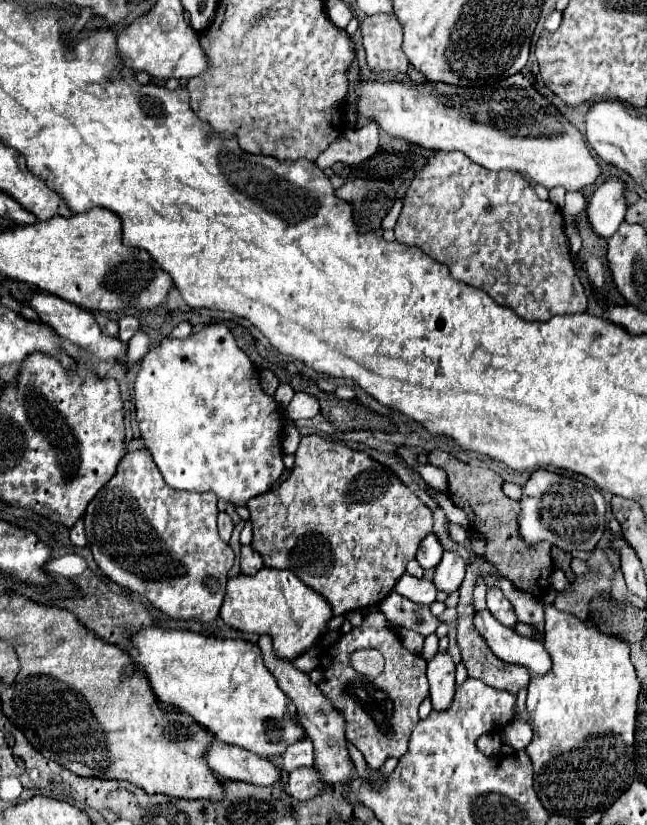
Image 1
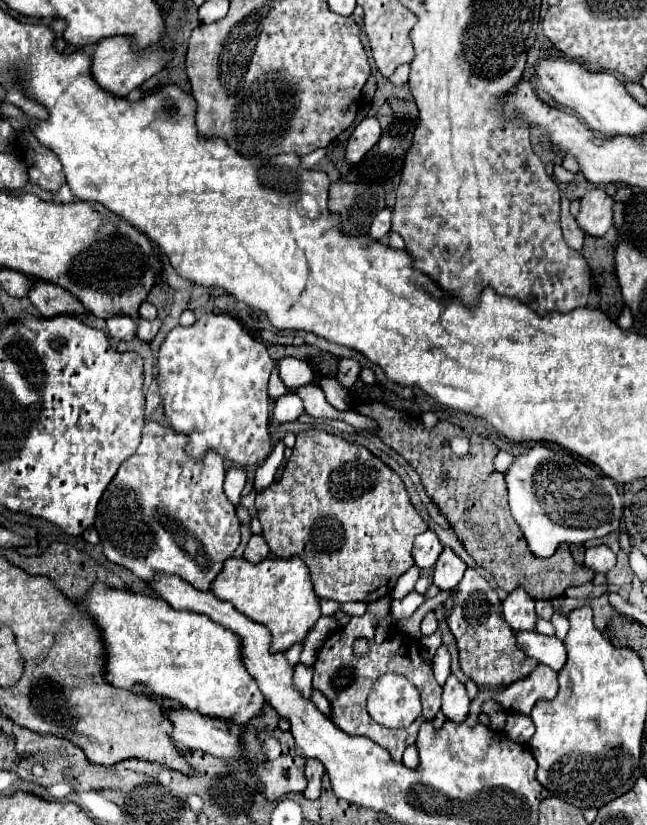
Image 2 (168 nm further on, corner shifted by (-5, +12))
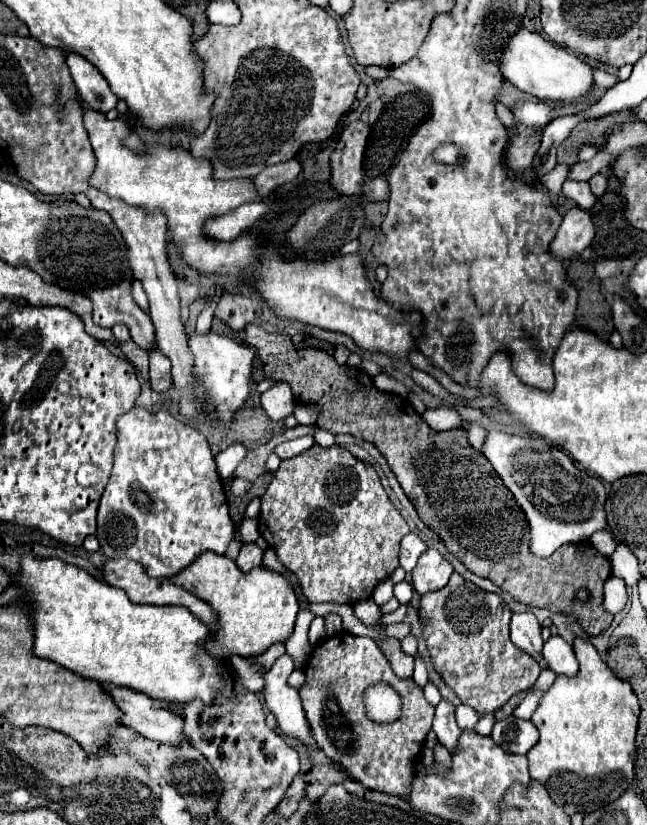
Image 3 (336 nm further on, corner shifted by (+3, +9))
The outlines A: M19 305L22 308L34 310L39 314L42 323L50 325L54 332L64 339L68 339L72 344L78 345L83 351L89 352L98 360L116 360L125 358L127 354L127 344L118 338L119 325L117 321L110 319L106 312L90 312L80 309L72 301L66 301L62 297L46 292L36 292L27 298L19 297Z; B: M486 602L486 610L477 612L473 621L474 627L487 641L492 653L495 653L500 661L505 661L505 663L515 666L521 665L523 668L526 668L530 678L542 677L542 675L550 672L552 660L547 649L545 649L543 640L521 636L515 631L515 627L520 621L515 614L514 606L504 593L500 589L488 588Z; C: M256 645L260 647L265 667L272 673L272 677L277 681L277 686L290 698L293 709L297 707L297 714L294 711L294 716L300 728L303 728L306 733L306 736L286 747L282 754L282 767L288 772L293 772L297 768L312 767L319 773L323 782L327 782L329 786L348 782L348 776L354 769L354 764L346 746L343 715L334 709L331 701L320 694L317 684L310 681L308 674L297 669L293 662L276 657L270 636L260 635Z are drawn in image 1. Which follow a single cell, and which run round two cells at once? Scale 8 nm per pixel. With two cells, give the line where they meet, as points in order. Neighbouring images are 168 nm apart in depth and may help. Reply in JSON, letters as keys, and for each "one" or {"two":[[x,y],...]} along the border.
{"A":{"two":[[93,313],[93,318],[99,328],[105,334],[118,338]]},"B":{"two":[[486,610],[500,622],[514,629]]},"C":{"two":[[306,736],[312,743],[312,766]]}}

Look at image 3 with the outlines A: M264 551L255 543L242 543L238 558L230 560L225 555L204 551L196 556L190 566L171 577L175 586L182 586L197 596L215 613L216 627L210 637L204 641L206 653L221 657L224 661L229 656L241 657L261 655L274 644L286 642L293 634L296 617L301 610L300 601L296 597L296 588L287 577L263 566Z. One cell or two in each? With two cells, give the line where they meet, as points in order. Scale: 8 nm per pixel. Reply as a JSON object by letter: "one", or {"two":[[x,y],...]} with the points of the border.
{"A":{"two":[[235,560],[235,563],[245,572],[250,571],[256,566],[262,566]]}}

